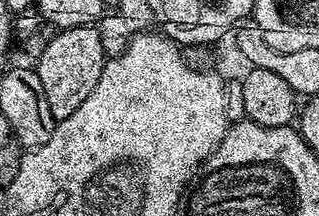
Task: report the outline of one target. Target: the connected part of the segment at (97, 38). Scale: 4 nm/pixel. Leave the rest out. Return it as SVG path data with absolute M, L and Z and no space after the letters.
M81 25L71 29L59 29L54 38L42 49L38 57L36 72L40 84L44 86L44 99L48 99L48 111L52 111L55 122L68 119L88 95L92 95L92 87L100 83L100 71L104 71L108 60L108 52L102 46L102 37L94 25Z

